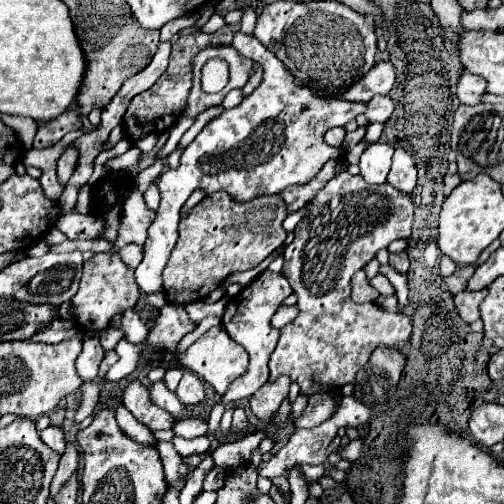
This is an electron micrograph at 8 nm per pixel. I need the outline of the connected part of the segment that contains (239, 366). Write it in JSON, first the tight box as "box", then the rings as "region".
{"box":[177,326,249,394],"region":[[[213,326],[209,328],[203,336],[198,338],[189,348],[187,352],[177,356],[177,362],[195,372],[197,376],[201,376],[205,382],[209,382],[217,394],[225,394],[229,384],[233,380],[237,380],[237,376],[241,376],[241,372],[245,372],[245,368],[249,366],[249,354],[245,354],[245,348],[241,348],[239,344],[235,344],[233,338],[229,338],[229,334],[221,328],[221,326]]]}

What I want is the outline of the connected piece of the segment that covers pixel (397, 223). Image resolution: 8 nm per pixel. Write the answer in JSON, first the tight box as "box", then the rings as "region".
{"box":[269,172,413,398],"region":[[[349,172],[337,174],[307,206],[307,214],[295,228],[295,238],[283,252],[285,264],[283,274],[289,280],[293,292],[299,298],[299,316],[281,328],[281,338],[269,360],[269,382],[279,376],[289,376],[291,382],[299,384],[301,394],[307,398],[317,392],[331,392],[345,384],[353,384],[355,374],[369,362],[369,356],[377,346],[393,346],[399,352],[405,348],[411,336],[411,318],[407,314],[389,314],[377,304],[355,304],[351,300],[351,278],[363,270],[369,260],[377,256],[381,248],[391,242],[409,238],[413,226],[413,200],[409,194],[393,188],[391,184],[365,184],[361,174],[351,176]]]}

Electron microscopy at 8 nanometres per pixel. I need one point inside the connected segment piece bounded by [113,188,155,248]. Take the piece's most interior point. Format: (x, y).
(136, 216)

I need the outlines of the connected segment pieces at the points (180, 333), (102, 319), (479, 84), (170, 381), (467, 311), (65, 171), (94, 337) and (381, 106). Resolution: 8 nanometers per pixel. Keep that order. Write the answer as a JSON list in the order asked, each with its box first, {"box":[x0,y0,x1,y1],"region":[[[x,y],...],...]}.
[{"box":[149,304,195,352],"region":[[[167,304],[161,308],[161,316],[155,322],[155,326],[149,332],[149,346],[157,350],[169,350],[173,352],[187,332],[191,332],[195,324],[191,324],[187,312],[183,306]]]},{"box":[71,253,139,332],"region":[[[97,253],[83,266],[79,292],[71,298],[79,306],[77,324],[89,332],[103,330],[117,312],[125,312],[139,300],[139,286],[135,284],[133,270],[119,258],[108,253]]]},{"box":[457,74,487,106],"region":[[[463,74],[463,76],[459,78],[457,96],[459,96],[461,104],[477,106],[477,104],[483,100],[483,94],[485,94],[485,92],[487,92],[485,78],[481,78],[481,76],[469,76],[469,74]]]},{"box":[163,366,183,392],"region":[[[171,366],[171,368],[165,368],[163,382],[165,382],[165,386],[167,386],[171,392],[175,392],[181,376],[183,376],[183,368],[181,368],[181,366]]]},{"box":[455,288,487,324],"region":[[[487,288],[477,290],[477,292],[463,290],[463,292],[459,292],[459,294],[455,296],[455,308],[459,310],[461,318],[463,318],[467,324],[471,324],[473,320],[477,320],[477,318],[481,316],[479,306],[481,306],[481,300],[485,298],[485,292],[487,292]]]},{"box":[57,148,79,186],"region":[[[67,148],[63,152],[63,156],[59,158],[59,162],[57,162],[57,178],[59,178],[59,182],[63,186],[67,184],[67,180],[71,178],[71,174],[73,174],[73,170],[77,166],[77,156],[79,156],[77,148]]]},{"box":[75,333,105,382],"region":[[[92,333],[85,338],[81,354],[75,362],[77,374],[83,382],[97,378],[97,370],[99,370],[99,362],[103,360],[103,354],[105,351],[100,344],[98,333]]]},{"box":[367,96,393,124],"region":[[[373,96],[369,102],[367,102],[367,120],[369,122],[381,122],[385,124],[389,120],[393,112],[393,100],[389,96]]]}]

